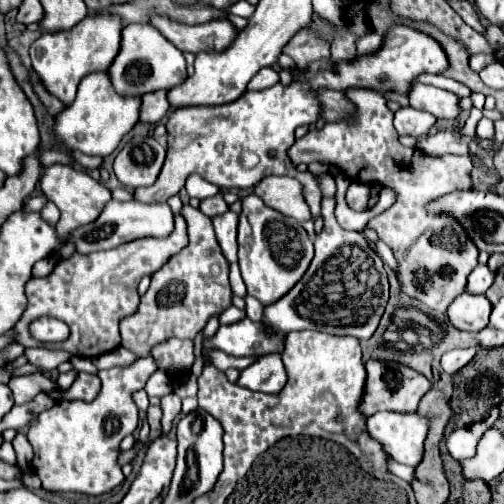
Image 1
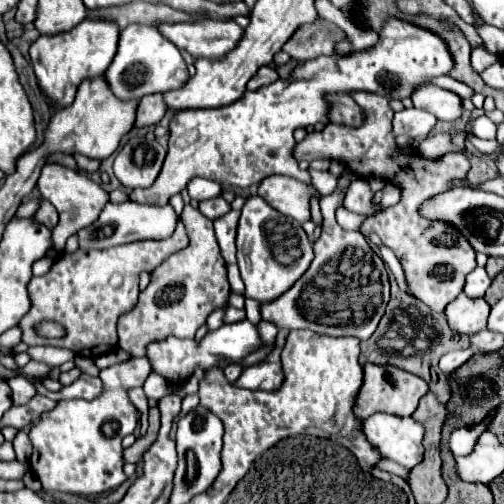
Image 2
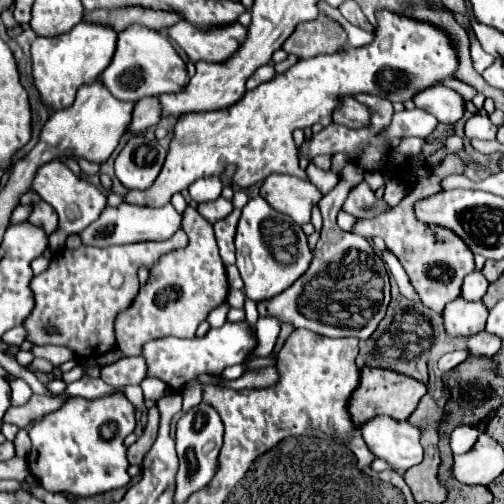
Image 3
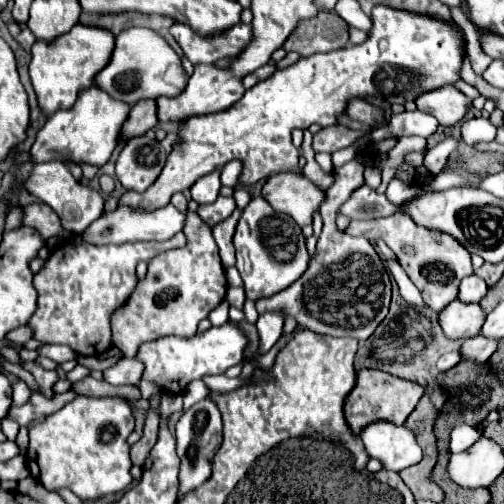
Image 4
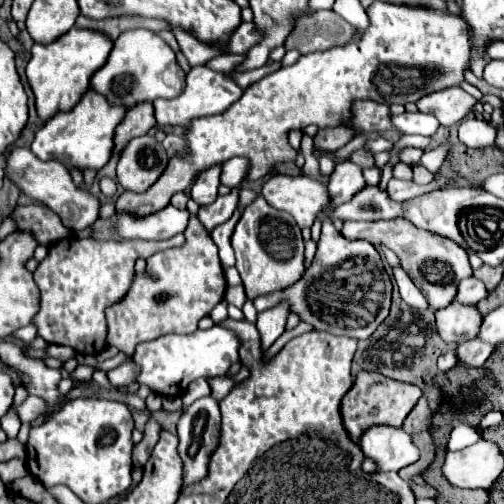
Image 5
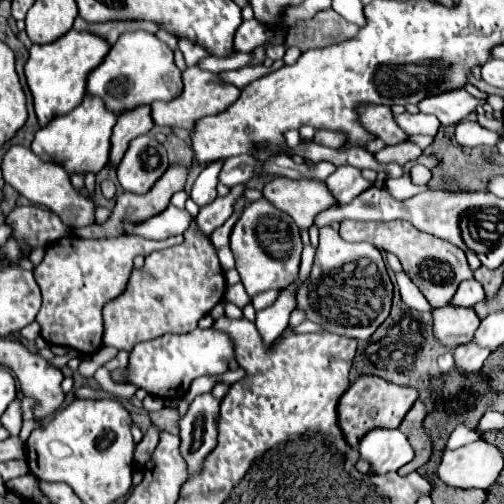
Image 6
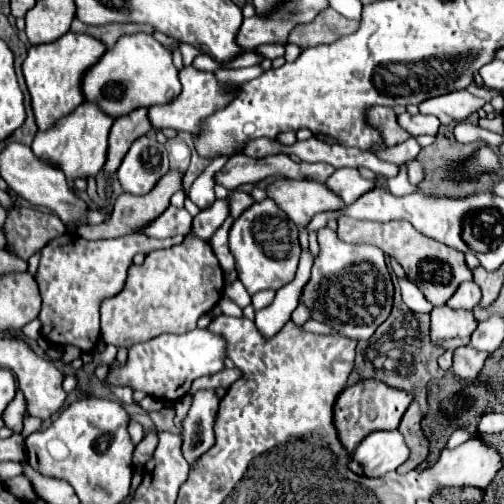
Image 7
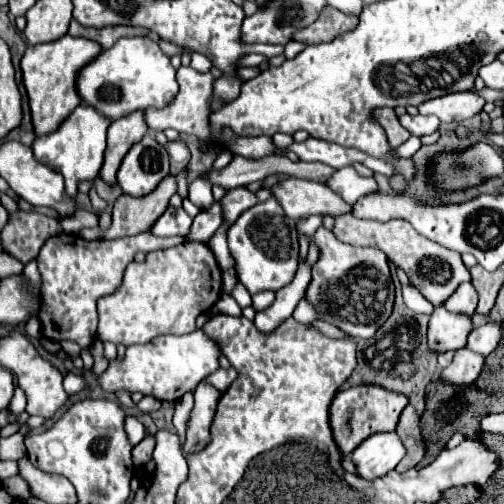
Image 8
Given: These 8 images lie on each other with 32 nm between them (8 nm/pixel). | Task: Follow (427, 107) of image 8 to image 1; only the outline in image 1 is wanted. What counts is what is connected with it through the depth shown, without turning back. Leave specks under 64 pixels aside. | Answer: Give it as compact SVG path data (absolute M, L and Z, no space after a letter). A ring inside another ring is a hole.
M414 84L408 98L414 108L426 110L442 120L456 120L460 114L460 104L458 104L460 98L452 92L436 88L436 86Z

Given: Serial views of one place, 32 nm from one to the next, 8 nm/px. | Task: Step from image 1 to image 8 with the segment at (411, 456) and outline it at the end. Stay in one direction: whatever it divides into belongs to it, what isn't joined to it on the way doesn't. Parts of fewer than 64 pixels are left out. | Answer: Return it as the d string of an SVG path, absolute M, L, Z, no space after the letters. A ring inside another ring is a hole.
M382 432L366 438L354 452L352 462L356 466L356 474L364 480L374 480L390 470L404 458L406 448L402 446L396 432Z

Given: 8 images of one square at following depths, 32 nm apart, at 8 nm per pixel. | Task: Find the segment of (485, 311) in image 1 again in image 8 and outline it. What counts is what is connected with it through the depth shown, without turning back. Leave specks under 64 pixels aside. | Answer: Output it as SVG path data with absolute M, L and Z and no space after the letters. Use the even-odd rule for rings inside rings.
M438 306L428 322L428 350L442 354L466 346L466 336L472 332L472 320L464 314L452 314Z

